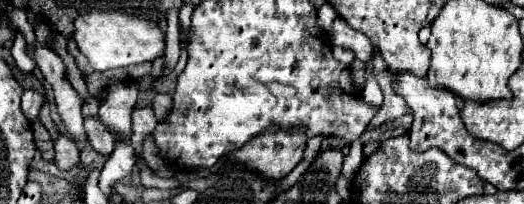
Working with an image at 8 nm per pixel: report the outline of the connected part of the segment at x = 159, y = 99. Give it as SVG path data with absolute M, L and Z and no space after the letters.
M159 93L159 95L155 97L155 101L153 101L153 107L155 107L155 115L157 115L159 119L163 119L163 117L169 113L169 109L171 109L171 97L165 95L165 93Z

